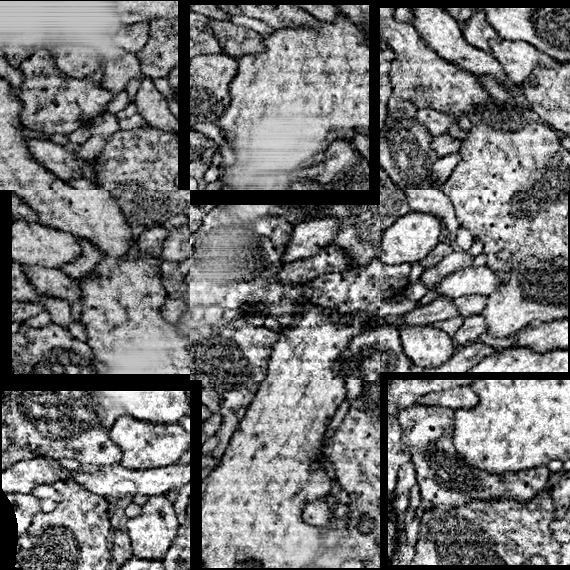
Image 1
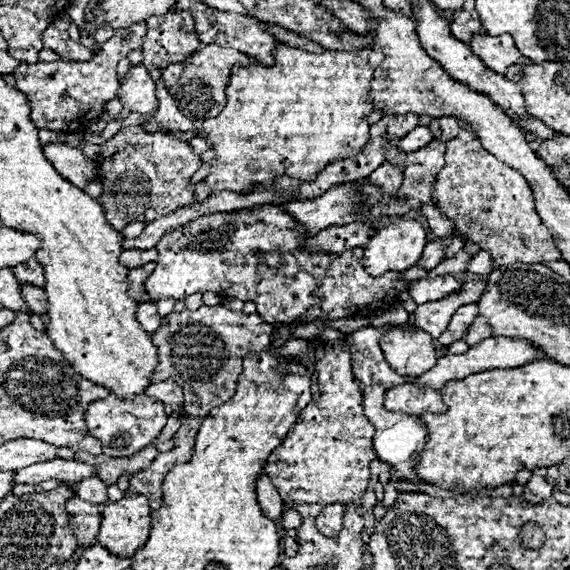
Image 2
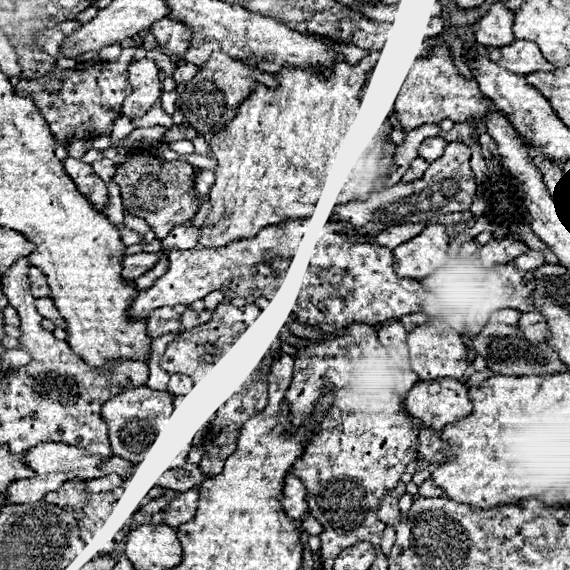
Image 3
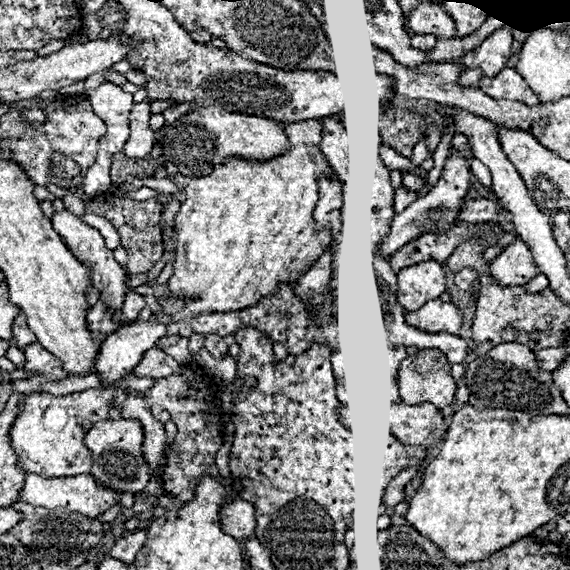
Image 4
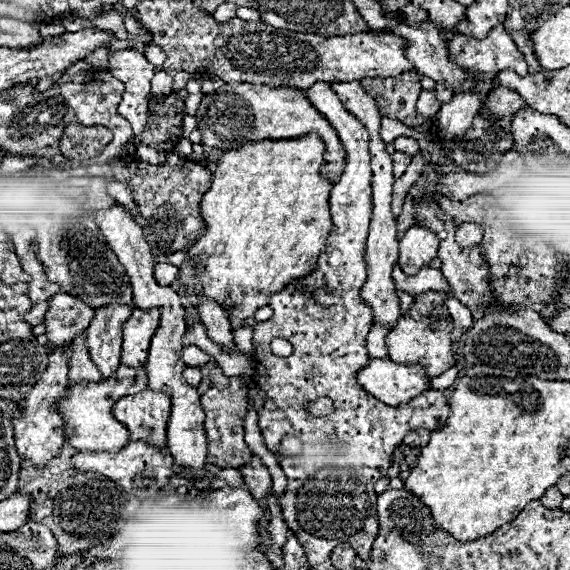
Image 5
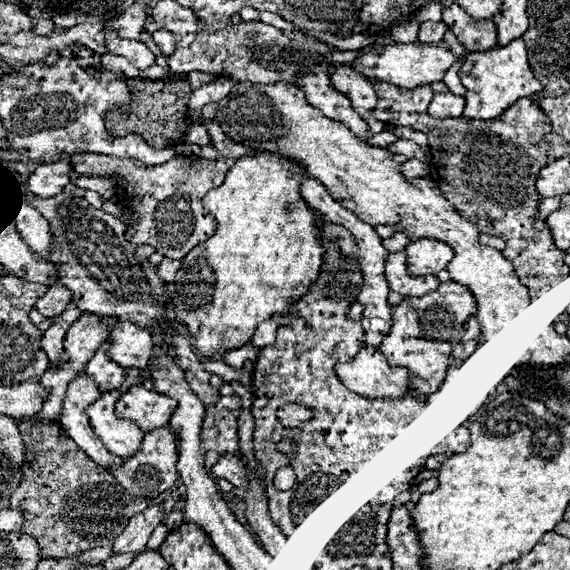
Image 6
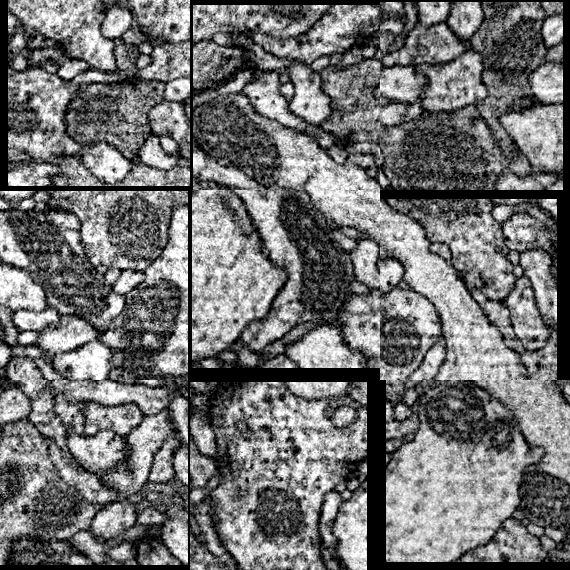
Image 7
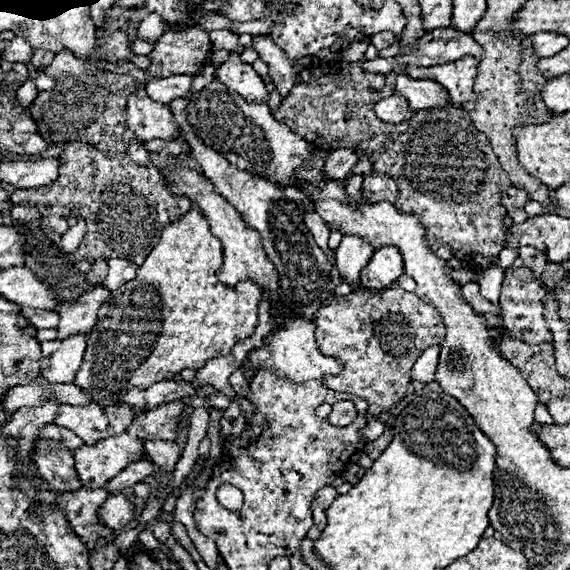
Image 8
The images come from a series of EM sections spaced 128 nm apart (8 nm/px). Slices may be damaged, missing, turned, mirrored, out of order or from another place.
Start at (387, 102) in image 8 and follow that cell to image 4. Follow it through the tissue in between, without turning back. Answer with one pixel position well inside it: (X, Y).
(422, 152)

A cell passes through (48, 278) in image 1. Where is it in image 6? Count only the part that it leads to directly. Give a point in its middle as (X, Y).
(74, 418)

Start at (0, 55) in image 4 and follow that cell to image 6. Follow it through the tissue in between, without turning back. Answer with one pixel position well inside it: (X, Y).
(12, 18)

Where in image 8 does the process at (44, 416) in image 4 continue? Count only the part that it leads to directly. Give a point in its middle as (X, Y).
(97, 465)

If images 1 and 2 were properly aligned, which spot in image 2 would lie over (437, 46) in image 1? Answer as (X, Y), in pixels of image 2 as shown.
(423, 39)

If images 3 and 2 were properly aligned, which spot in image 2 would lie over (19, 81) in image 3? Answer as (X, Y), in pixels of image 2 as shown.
(8, 75)

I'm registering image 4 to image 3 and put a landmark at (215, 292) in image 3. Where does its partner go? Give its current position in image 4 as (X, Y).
(192, 328)

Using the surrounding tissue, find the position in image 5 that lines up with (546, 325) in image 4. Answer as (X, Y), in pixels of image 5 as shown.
(545, 287)

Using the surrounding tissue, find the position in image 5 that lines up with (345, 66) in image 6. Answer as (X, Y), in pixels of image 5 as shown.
(333, 63)

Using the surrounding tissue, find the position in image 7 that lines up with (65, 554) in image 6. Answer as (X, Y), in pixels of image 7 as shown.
(24, 556)

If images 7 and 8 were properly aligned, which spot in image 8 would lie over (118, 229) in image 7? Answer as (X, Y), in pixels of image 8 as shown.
(110, 223)

